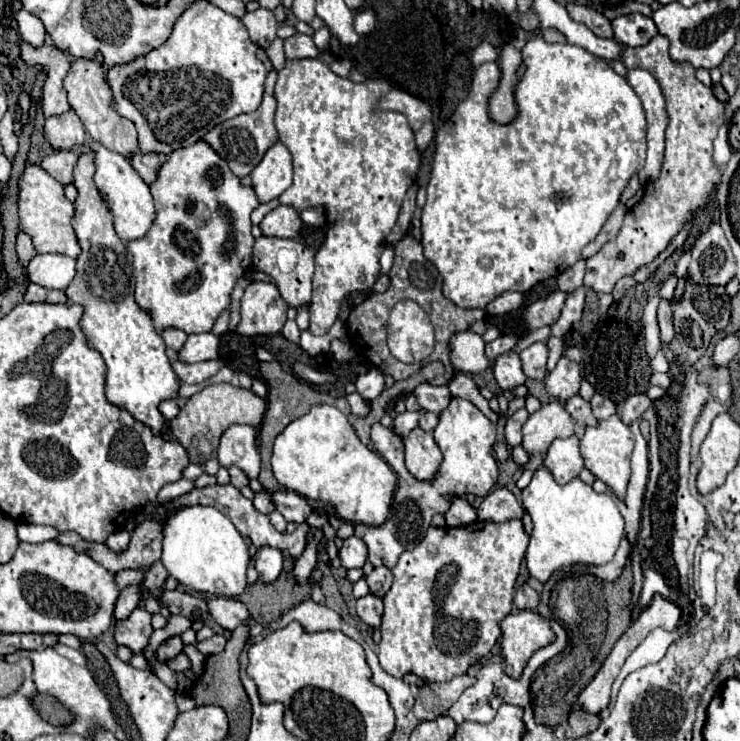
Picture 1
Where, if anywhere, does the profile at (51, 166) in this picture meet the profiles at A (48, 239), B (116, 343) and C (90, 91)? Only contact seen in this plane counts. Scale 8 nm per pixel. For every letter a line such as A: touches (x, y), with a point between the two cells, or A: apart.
A: touches (51, 175)
B: touches (73, 169)
C: apart

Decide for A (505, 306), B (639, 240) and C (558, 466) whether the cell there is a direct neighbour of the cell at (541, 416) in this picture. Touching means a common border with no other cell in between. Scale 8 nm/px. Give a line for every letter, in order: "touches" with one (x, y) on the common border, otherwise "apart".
A: apart
B: apart
C: touches (558, 438)

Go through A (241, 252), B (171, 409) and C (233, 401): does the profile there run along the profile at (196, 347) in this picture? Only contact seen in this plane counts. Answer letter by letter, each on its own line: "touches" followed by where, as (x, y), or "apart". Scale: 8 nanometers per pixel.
A: touches (199, 333)
B: apart
C: apart

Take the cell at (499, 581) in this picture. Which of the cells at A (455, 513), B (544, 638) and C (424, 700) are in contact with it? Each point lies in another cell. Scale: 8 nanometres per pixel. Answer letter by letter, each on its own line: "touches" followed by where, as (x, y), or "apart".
A: touches (462, 525)
B: touches (500, 622)
C: touches (449, 679)

